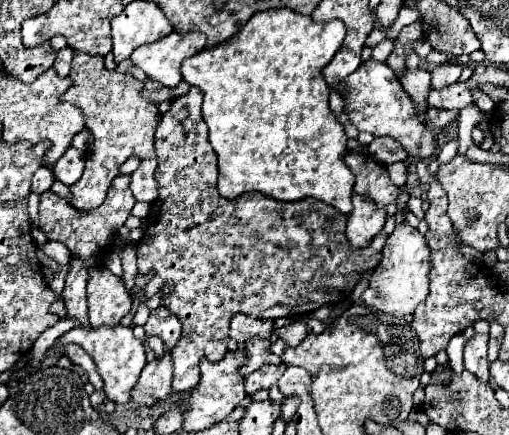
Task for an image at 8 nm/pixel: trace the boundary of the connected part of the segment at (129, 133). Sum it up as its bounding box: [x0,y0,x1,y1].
[62,51,158,209]

